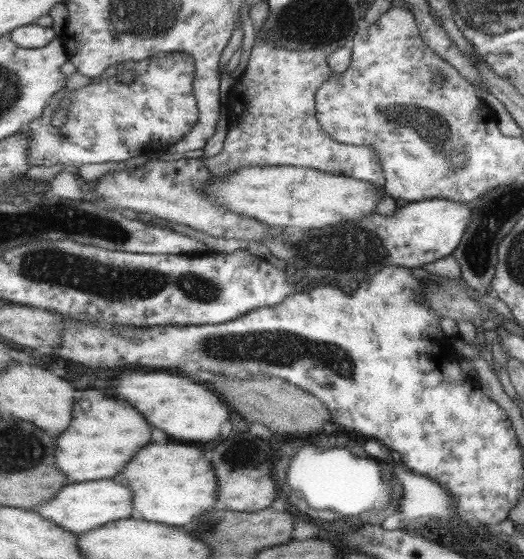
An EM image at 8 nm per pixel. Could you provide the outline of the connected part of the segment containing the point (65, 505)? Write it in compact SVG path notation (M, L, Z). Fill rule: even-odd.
M103 479L98 481L86 481L86 483L70 483L62 488L50 502L40 504L36 509L44 517L50 517L52 521L60 523L62 527L74 531L74 533L86 533L106 525L106 523L130 519L134 513L136 495L124 483L116 483L114 479Z

